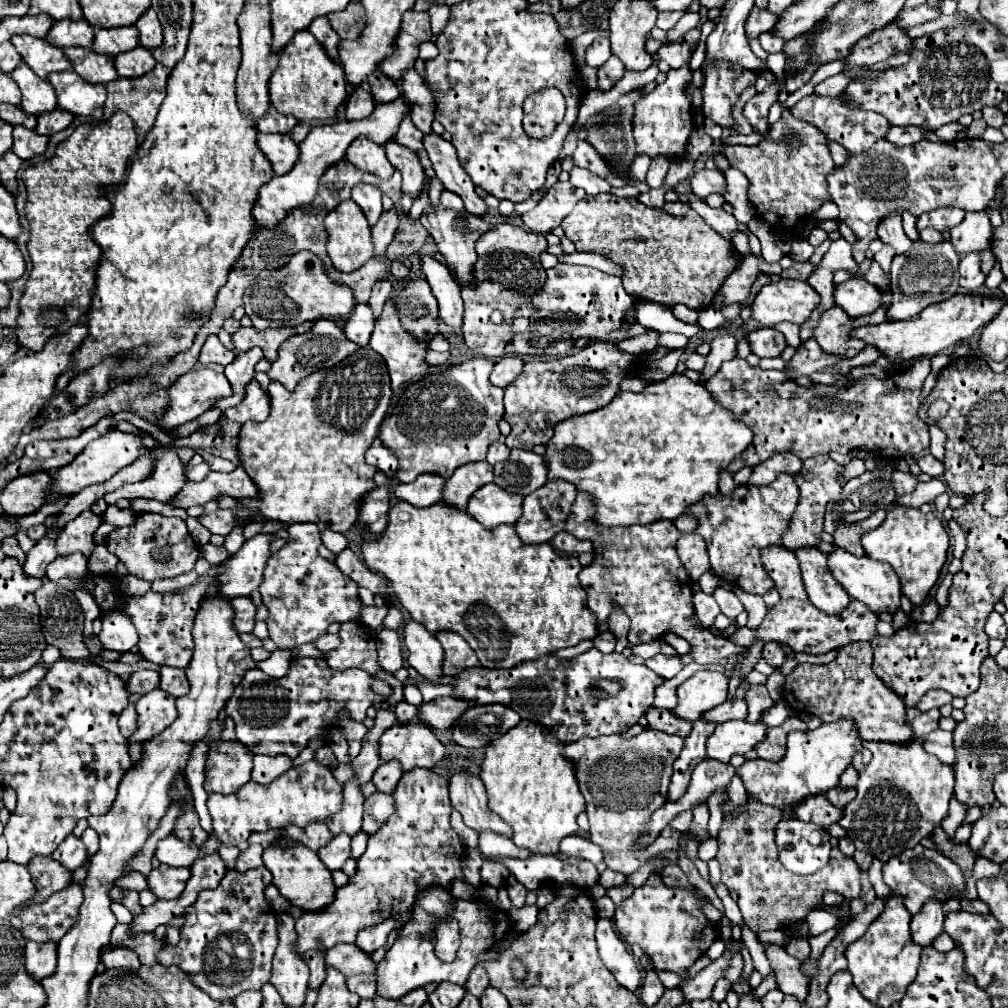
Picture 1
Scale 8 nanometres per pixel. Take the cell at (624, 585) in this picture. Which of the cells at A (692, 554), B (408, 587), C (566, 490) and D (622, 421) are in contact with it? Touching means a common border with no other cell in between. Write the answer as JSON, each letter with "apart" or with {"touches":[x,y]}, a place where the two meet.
{"A":{"touches":[680,560]},"B":{"touches":[586,597]},"C":{"touches":[570,510]},"D":{"touches":[618,527]}}

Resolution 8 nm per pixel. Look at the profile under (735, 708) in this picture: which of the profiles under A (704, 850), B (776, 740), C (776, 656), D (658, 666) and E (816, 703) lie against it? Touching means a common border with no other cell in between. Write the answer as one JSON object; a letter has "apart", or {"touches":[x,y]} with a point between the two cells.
{"A":"apart","B":"apart","C":"apart","D":"apart","E":"apart"}

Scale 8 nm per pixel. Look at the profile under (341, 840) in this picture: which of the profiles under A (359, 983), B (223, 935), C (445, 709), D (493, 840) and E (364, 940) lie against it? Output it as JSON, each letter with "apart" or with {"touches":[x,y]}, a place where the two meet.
{"A":"apart","B":"apart","C":"apart","D":"apart","E":"apart"}

